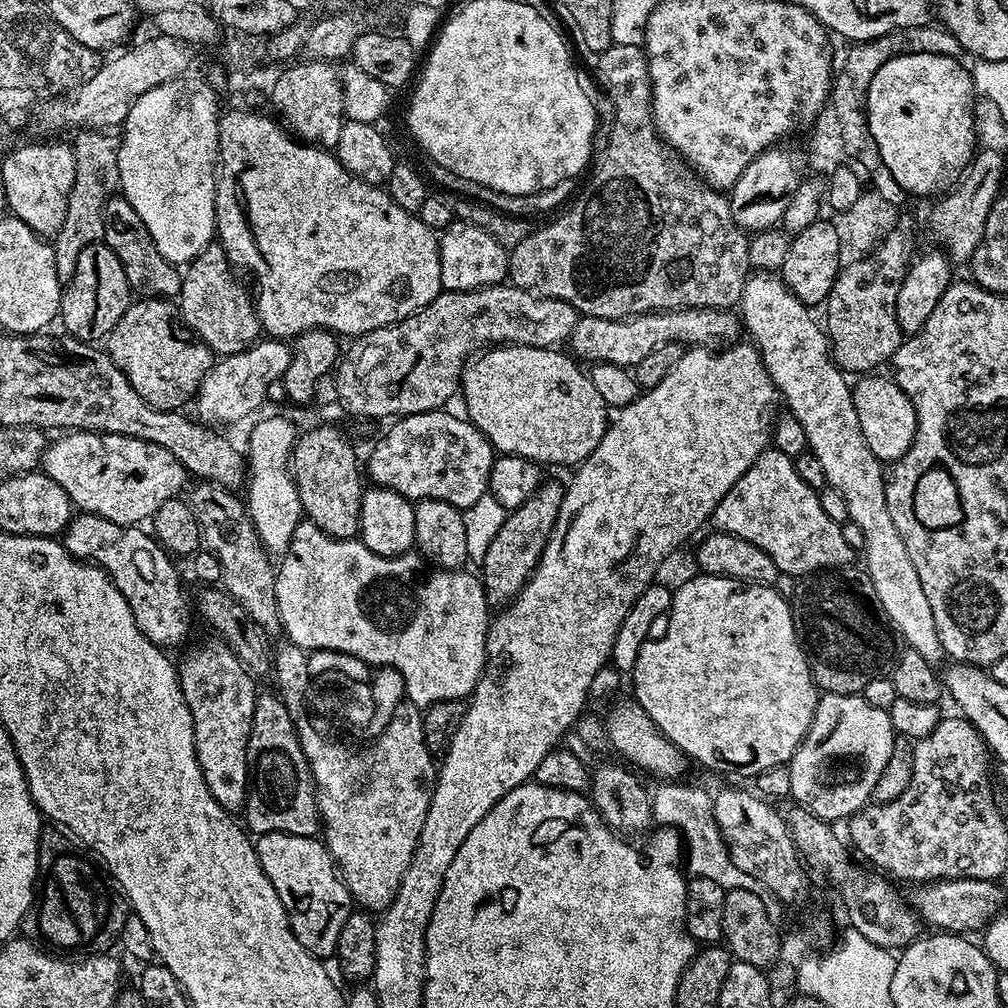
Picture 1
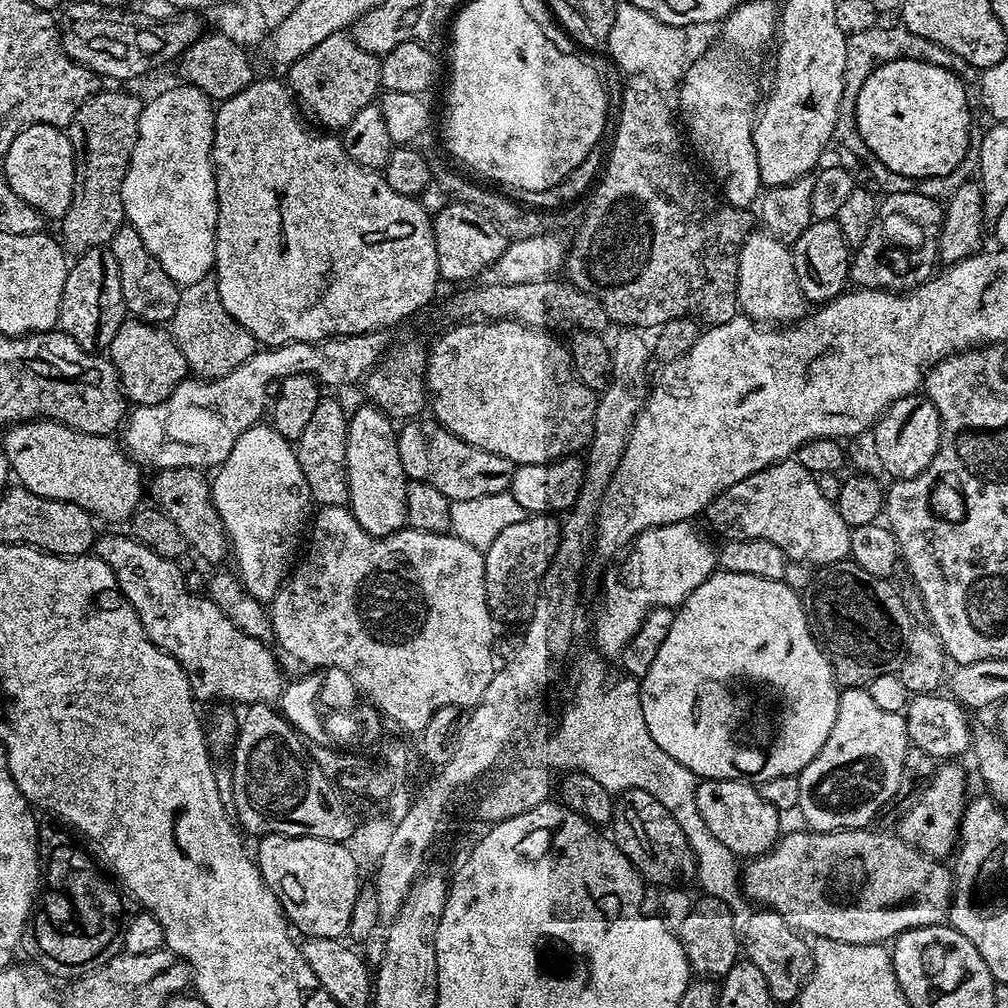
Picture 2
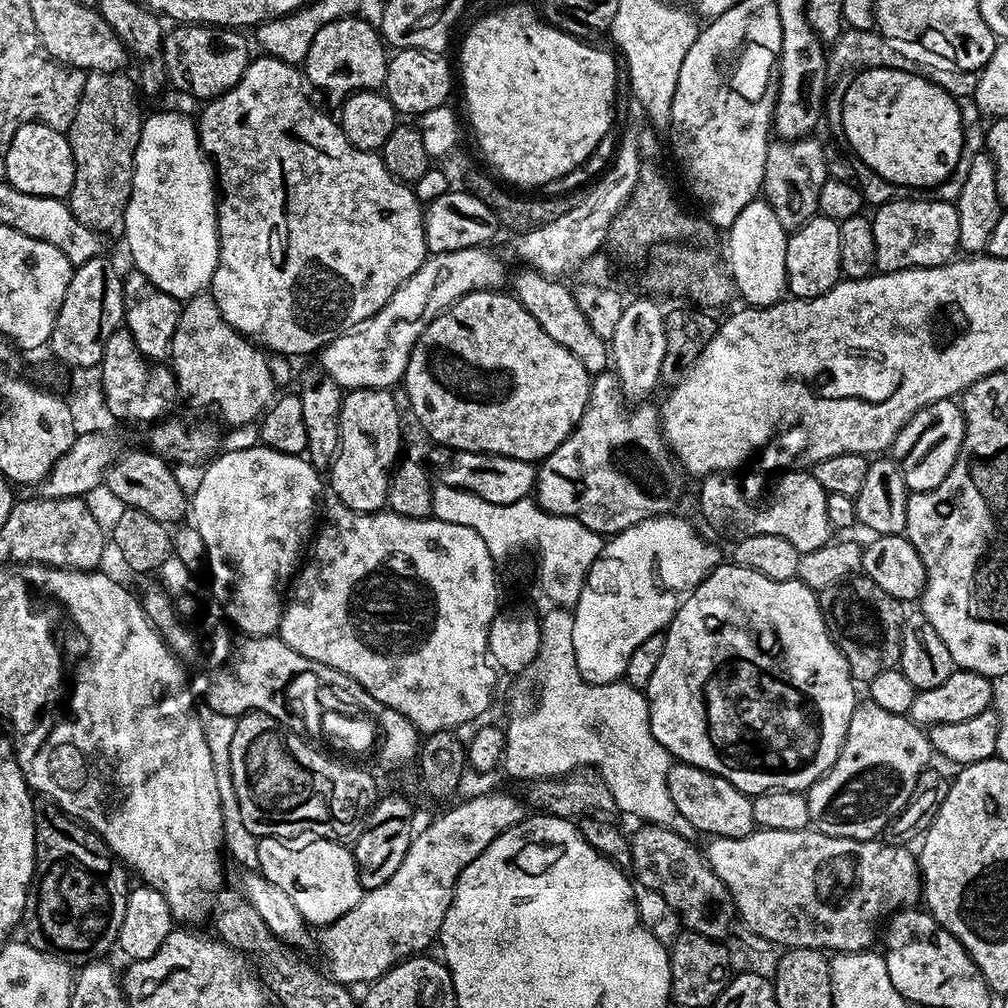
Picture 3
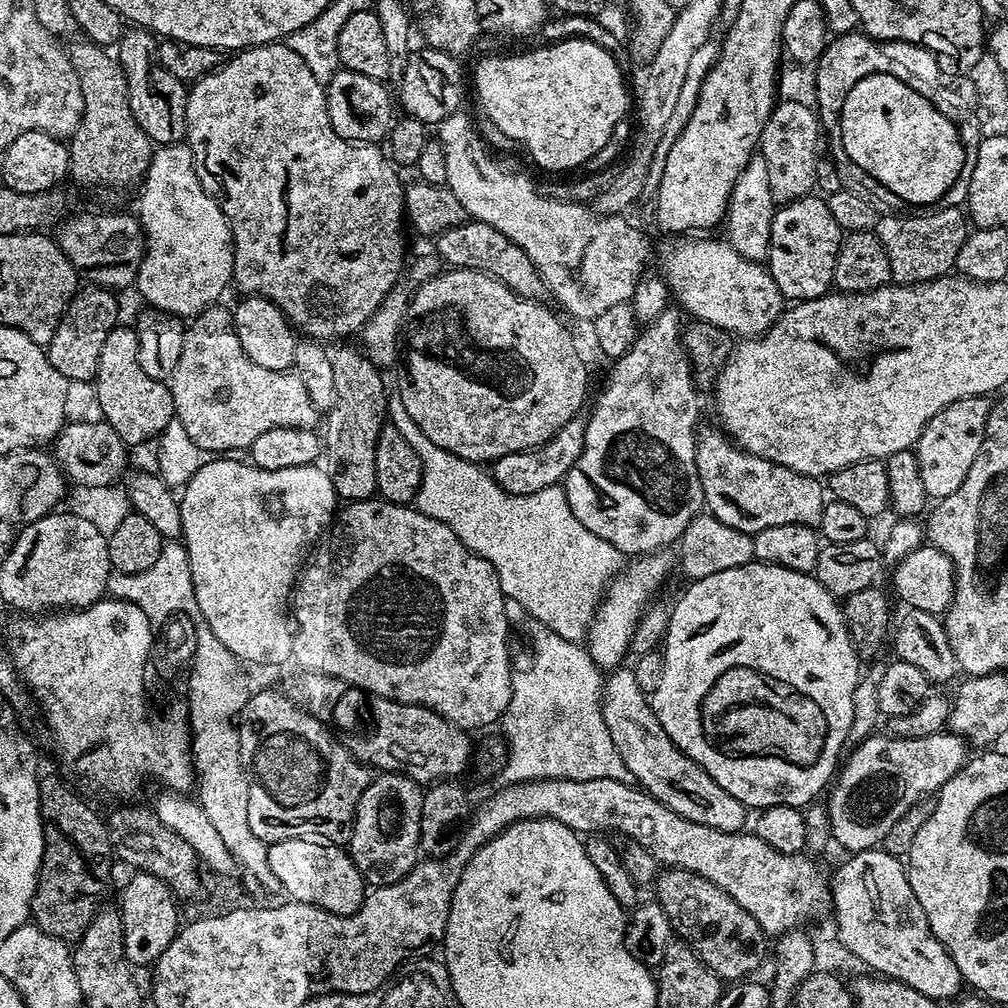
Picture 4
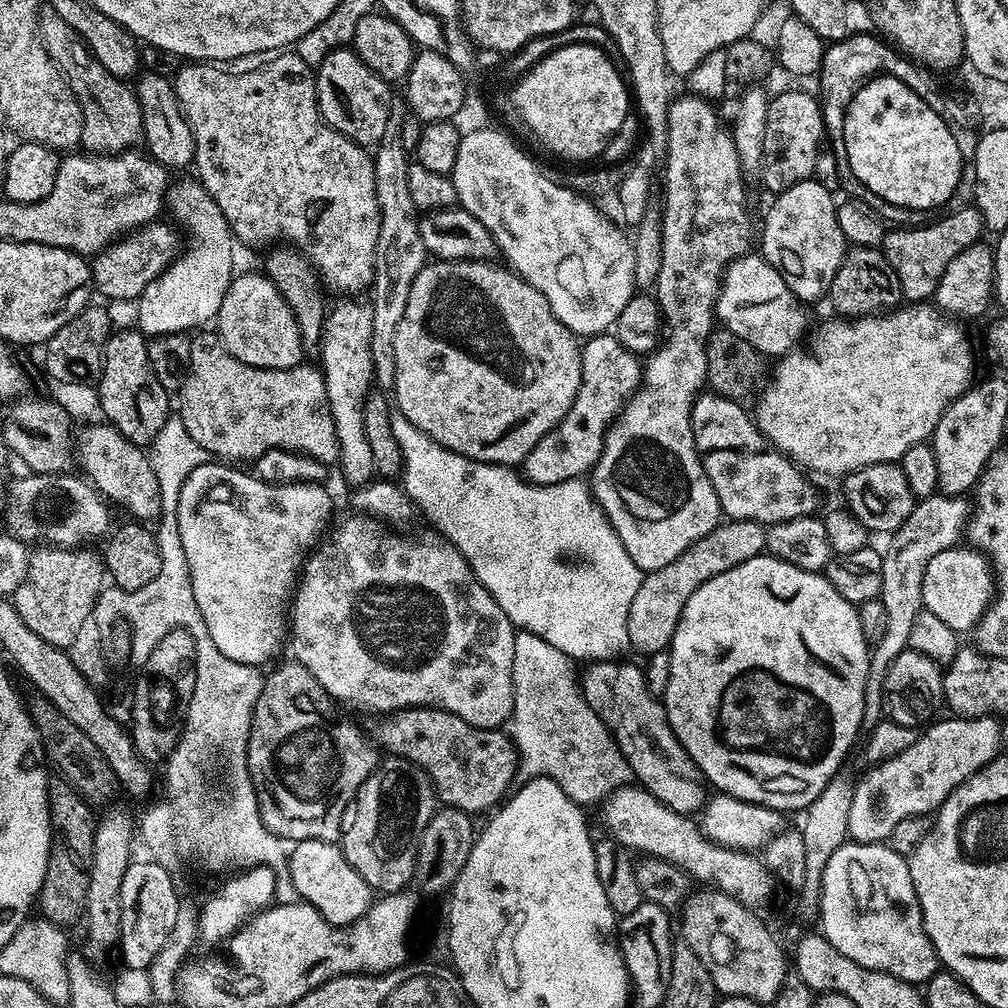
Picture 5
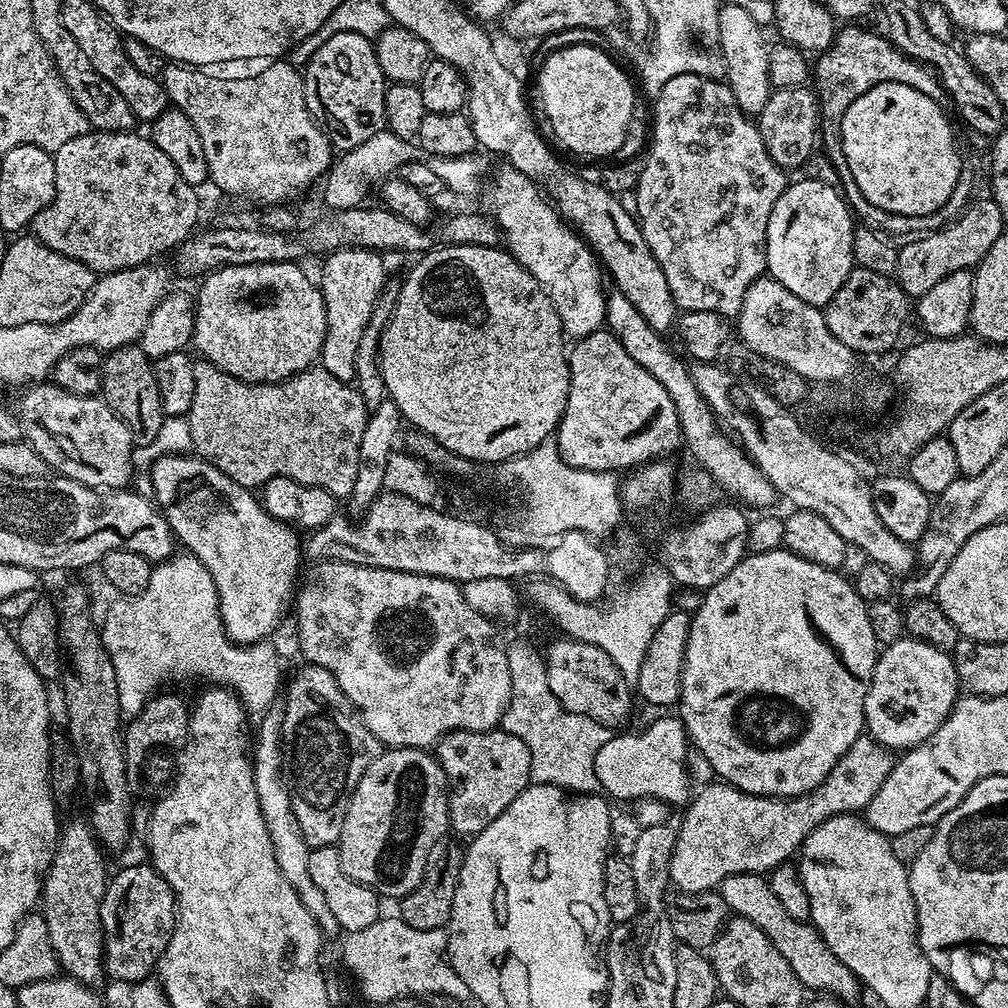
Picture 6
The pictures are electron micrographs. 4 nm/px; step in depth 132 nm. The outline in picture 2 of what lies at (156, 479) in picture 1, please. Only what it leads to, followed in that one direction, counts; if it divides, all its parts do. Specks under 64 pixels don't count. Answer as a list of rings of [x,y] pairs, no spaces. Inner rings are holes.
[[[39,418],[9,427],[5,432],[8,433],[4,436],[2,451],[8,459],[11,475],[20,479],[17,480],[19,487],[42,498],[74,502],[97,517],[105,516],[108,520],[127,521],[141,507],[143,500],[140,499],[146,496],[146,476],[144,480],[140,473],[141,465],[117,441],[116,445],[112,436],[82,434],[65,424]]]

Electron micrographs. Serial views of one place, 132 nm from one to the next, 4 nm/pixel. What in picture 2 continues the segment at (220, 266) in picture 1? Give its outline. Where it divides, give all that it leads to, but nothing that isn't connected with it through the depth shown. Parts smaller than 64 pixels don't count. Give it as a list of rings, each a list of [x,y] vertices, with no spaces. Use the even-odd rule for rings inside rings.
[[[215,275],[203,276],[198,282],[183,285],[178,298],[178,310],[174,310],[174,318],[170,322],[172,339],[176,341],[178,350],[182,350],[182,358],[186,358],[189,373],[202,380],[217,380],[242,366],[258,350],[258,341],[232,317],[222,306],[222,298],[218,294]]]

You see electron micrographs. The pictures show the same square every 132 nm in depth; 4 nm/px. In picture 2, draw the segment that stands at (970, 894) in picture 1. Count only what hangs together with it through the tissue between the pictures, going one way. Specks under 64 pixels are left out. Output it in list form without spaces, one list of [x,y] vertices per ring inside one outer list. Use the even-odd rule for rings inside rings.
[[[871,827],[843,832],[803,831],[781,835],[771,850],[749,859],[742,868],[743,895],[757,900],[760,903],[757,905],[765,909],[782,914],[797,932],[847,944],[884,944],[904,932],[948,920],[954,881],[947,863],[911,848],[899,835],[872,832]]]

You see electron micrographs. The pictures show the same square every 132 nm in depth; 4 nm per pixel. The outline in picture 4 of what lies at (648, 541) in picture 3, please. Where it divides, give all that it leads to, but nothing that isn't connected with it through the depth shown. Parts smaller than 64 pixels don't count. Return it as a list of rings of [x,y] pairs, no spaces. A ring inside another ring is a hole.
[[[647,553],[633,559],[609,584],[606,595],[596,610],[595,618],[588,628],[586,647],[591,660],[602,670],[614,670],[623,663],[624,652],[631,647],[633,632],[643,613],[651,603],[654,590],[665,580],[670,570],[669,553]]]

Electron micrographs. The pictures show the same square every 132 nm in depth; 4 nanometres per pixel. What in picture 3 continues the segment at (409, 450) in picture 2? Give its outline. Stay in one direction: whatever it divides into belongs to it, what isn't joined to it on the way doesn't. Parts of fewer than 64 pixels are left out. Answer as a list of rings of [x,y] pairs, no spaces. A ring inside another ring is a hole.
[[[437,447],[432,460],[436,463],[435,475],[439,483],[478,494],[486,502],[509,504],[529,499],[536,487],[537,465],[531,460],[519,460],[509,456],[491,456],[489,452],[458,452],[451,448]]]

